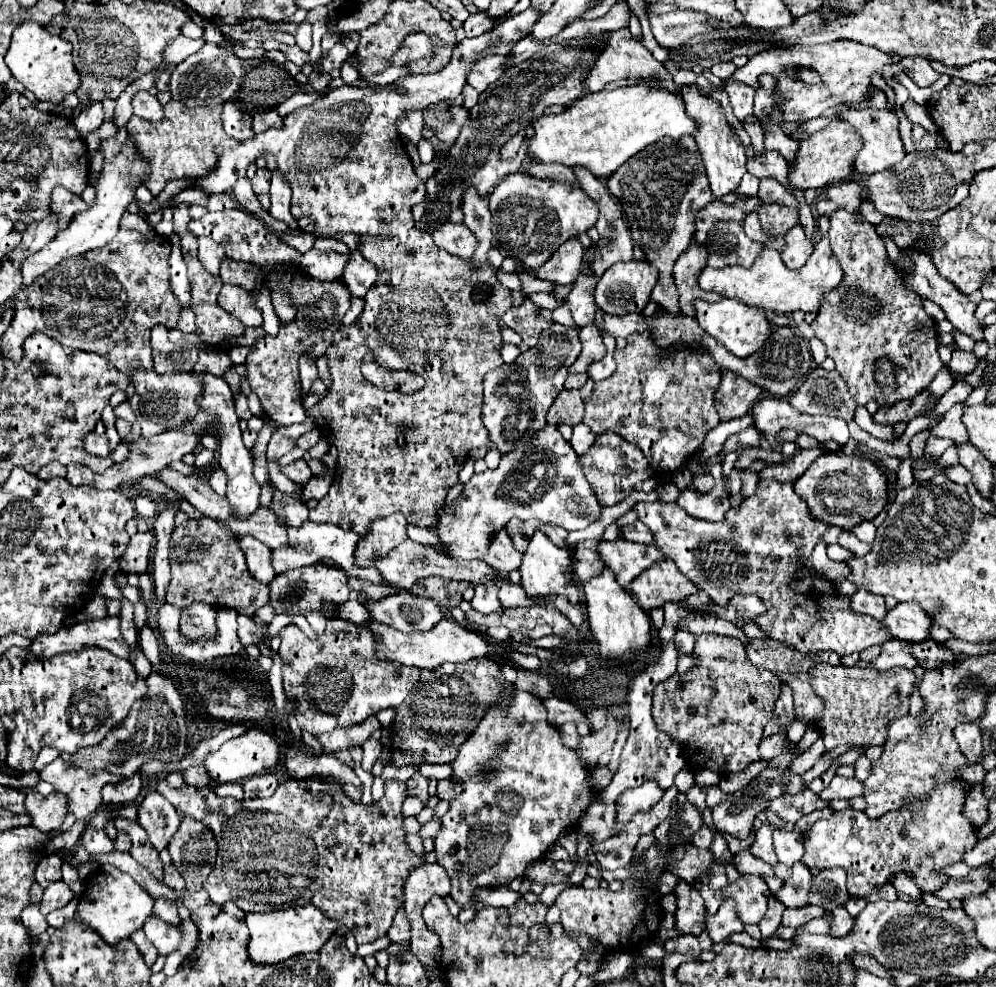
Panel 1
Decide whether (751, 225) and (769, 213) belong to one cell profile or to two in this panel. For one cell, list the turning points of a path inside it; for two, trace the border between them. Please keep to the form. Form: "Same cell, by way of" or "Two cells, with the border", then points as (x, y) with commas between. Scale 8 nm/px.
Two cells, with the border (756, 211), (759, 216), (760, 224), (762, 225), (762, 230), (768, 237), (767, 243), (763, 244)

